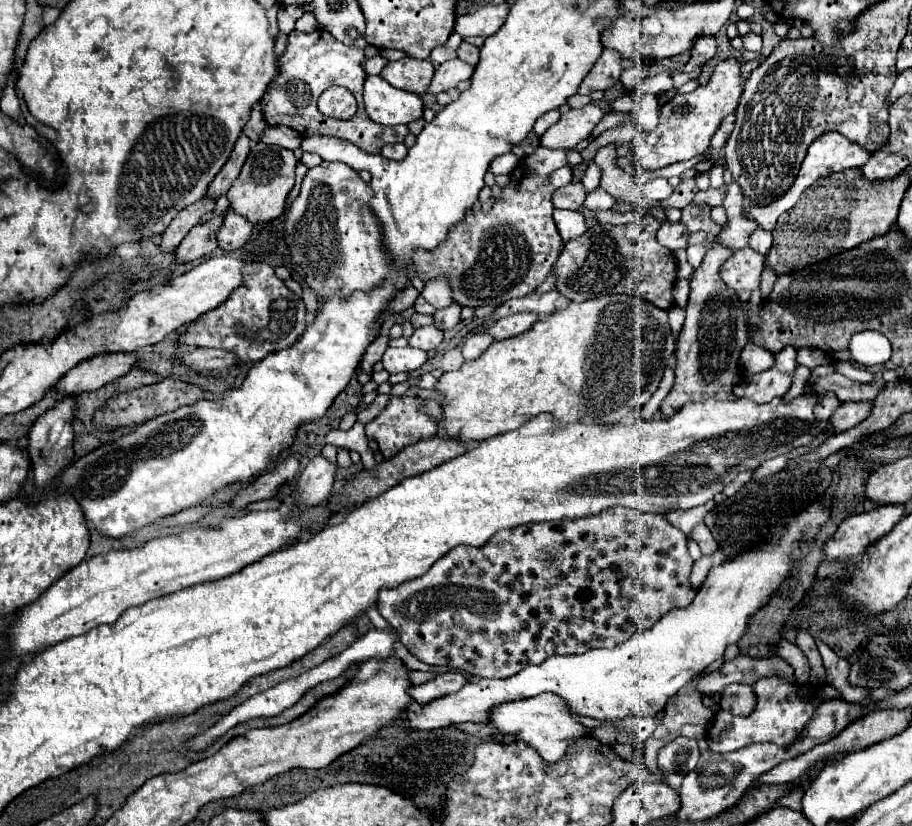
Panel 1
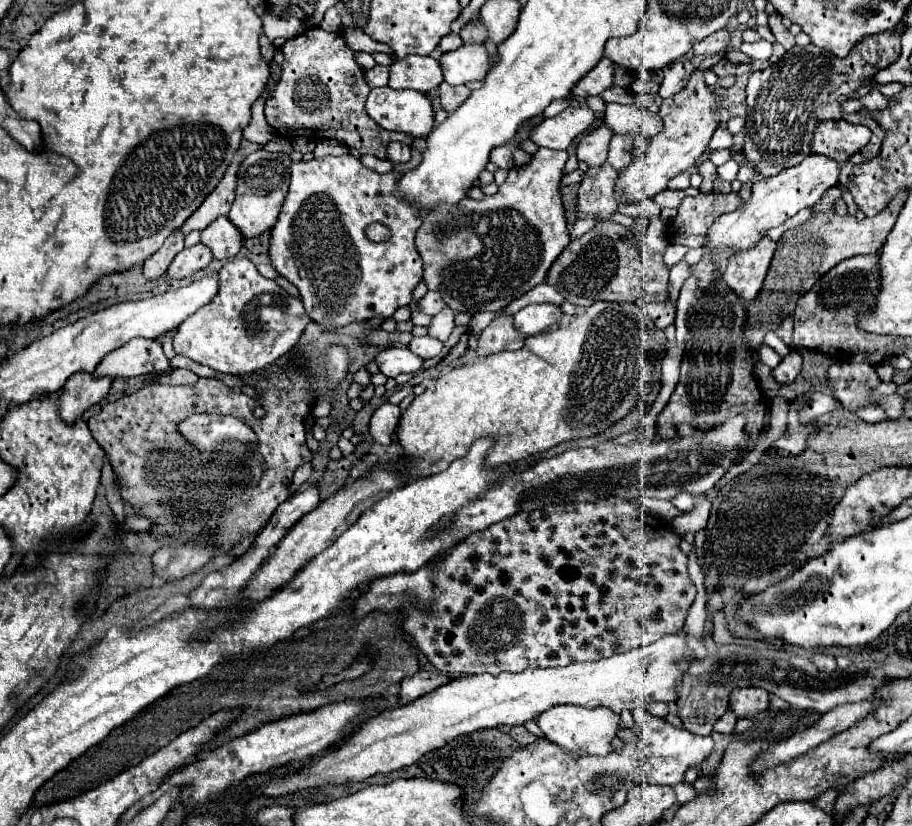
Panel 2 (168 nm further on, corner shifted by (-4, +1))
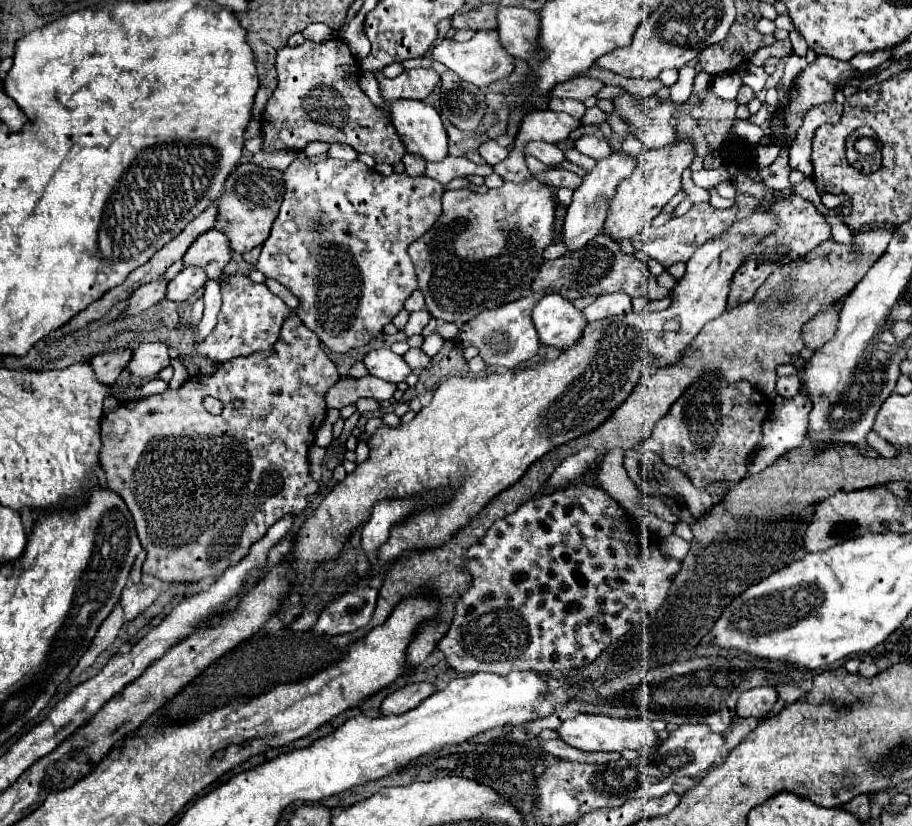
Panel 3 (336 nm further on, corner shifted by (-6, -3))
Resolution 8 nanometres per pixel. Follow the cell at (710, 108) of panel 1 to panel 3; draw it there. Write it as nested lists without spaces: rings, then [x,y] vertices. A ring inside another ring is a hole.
[[[676,135],[676,143],[672,145],[664,145],[660,149],[646,149],[636,161],[634,173],[618,185],[616,197],[610,203],[610,213],[604,231],[610,233],[610,237],[614,237],[616,241],[622,241],[650,227],[652,219],[660,213],[660,209],[680,191],[682,171],[692,163],[694,155],[696,145],[688,135]]]

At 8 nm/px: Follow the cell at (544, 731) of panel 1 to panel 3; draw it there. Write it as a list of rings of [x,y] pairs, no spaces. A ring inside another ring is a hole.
[[[578,713],[574,719],[566,719],[558,729],[558,737],[586,753],[596,753],[596,751],[624,751],[624,749],[648,749],[658,743],[656,733],[644,719],[616,719],[616,717],[606,717],[606,715],[590,715],[590,713]]]

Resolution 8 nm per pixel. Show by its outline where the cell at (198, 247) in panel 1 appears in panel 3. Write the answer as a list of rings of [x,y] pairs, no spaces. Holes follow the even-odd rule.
[[[190,265],[184,267],[170,283],[168,283],[168,291],[166,297],[170,301],[186,301],[192,293],[196,293],[196,289],[200,289],[204,283],[208,281],[206,271],[202,267]]]

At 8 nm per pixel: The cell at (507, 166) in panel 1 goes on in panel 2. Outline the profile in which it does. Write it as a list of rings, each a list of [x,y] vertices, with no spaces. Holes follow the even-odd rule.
[[[502,145],[502,147],[496,147],[492,149],[490,153],[490,161],[500,167],[500,169],[512,169],[514,167],[514,159],[512,159],[512,151],[508,145]]]

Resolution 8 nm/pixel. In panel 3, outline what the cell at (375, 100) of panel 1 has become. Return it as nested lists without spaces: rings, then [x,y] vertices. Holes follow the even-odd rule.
[[[368,71],[362,73],[360,87],[362,87],[362,91],[370,97],[370,101],[376,107],[388,111],[390,121],[392,121],[398,137],[406,145],[406,151],[408,153],[418,153],[426,161],[442,161],[448,155],[448,137],[446,137],[446,131],[444,131],[442,119],[440,119],[438,111],[432,105],[428,105],[424,101],[416,101],[416,99],[412,99],[412,101],[386,101],[382,97],[382,93],[380,93],[380,87],[378,87],[376,77],[372,73],[368,73]]]

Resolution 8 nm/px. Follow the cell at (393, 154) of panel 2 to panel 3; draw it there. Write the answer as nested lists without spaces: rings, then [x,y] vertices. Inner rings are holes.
[[[406,153],[402,163],[406,165],[406,173],[416,177],[416,175],[422,175],[424,173],[424,159],[420,155],[414,155],[414,153]]]

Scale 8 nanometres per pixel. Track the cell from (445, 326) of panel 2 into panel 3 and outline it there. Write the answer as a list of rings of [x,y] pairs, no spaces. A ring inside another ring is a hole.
[[[434,331],[432,335],[428,335],[426,339],[424,339],[424,345],[422,345],[422,349],[426,351],[426,355],[430,355],[430,357],[434,357],[440,349],[442,349],[442,345],[444,345],[444,339]]]

